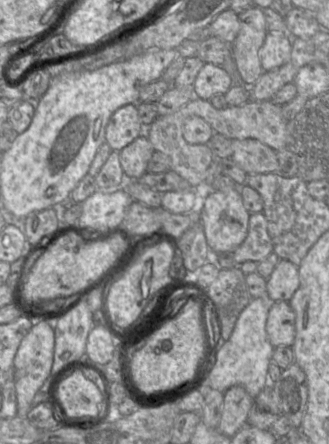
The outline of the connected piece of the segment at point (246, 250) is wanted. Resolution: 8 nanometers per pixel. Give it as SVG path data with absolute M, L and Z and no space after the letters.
M263 214L250 215L248 235L244 242L231 254L237 265L247 261L261 262L273 252L272 239L267 230Z

